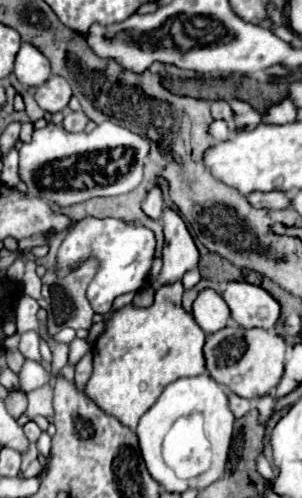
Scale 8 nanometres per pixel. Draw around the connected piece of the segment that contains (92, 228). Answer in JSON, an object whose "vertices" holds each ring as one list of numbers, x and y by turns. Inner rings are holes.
{"vertices":[[84,218,66,234,66,238,58,250,58,258,90,256,90,254,98,256,100,270,94,276,94,280,90,282,86,298,96,314,108,314,112,310,112,302,118,296,128,294,128,292,138,292,142,286,146,286,146,274,154,260,154,246,156,246,154,234,148,228,128,226,114,218,106,218,106,220],[74,246,88,246,88,248,74,250]]}

